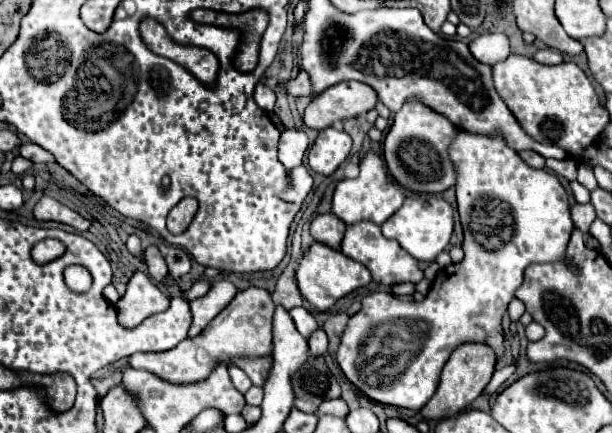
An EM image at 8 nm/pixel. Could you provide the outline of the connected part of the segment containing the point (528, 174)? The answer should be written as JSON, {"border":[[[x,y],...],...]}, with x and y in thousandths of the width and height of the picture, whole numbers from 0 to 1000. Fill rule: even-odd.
{"border":[[[750,303],[734,335],[734,367],[743,376],[743,436],[753,520],[760,538],[757,580],[760,598],[721,621],[688,697],[658,693],[637,674],[614,672],[593,686],[590,718],[580,723],[567,760],[557,769],[557,792],[547,815],[564,871],[606,926],[626,935],[645,935],[658,945],[688,949],[691,935],[714,898],[717,861],[730,838],[737,811],[760,788],[783,788],[802,797],[822,820],[819,732],[828,718],[835,681],[855,649],[855,626],[871,607],[905,607],[920,598],[930,547],[940,529],[930,497],[926,446],[917,432],[910,404],[891,390],[868,390],[842,344],[828,339],[822,316],[796,316],[786,307]],[[783,557],[828,557],[809,575]]]}

